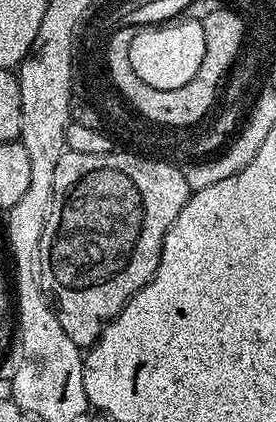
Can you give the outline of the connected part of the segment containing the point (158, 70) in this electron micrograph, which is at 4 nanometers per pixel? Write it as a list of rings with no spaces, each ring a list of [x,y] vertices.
[[[176,19],[171,23],[161,23],[138,28],[134,41],[130,44],[130,62],[134,67],[134,75],[150,87],[170,91],[174,87],[182,87],[182,83],[190,83],[202,67],[202,55],[206,55],[208,36],[204,34],[203,20],[184,21]]]

